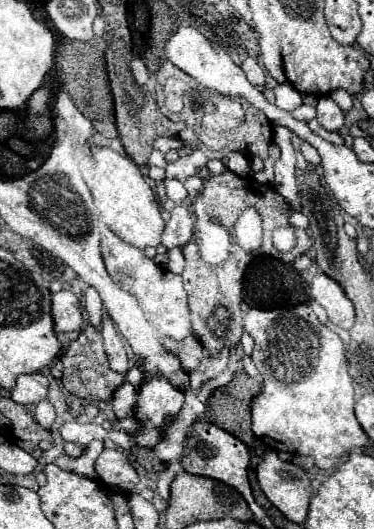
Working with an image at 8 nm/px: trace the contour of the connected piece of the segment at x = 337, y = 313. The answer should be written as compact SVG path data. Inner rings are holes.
M317 272L315 278L311 280L311 296L325 308L325 312L333 324L337 324L345 330L349 330L353 326L353 322L355 322L353 302L345 296L341 286L337 282L333 282L333 278Z

